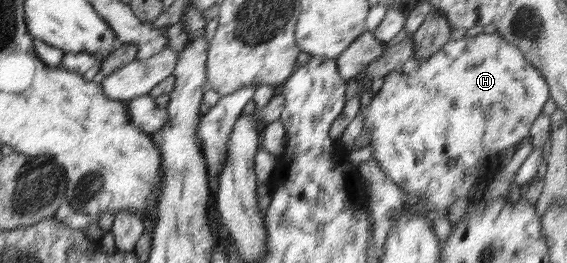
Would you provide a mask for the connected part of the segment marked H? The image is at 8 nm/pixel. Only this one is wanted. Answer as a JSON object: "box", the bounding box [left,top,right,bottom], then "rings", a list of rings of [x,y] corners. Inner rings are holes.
{"box":[364,33,549,213],"rings":[[[479,33],[474,37],[463,37],[451,39],[430,58],[411,57],[403,65],[395,68],[384,76],[384,83],[376,95],[371,95],[372,101],[364,111],[364,129],[370,132],[370,146],[373,148],[373,160],[382,168],[382,172],[390,180],[393,180],[402,190],[409,195],[420,192],[422,194],[422,205],[427,205],[430,210],[445,210],[448,213],[452,203],[460,196],[473,195],[473,186],[488,172],[488,160],[490,156],[497,154],[500,150],[512,148],[518,145],[523,138],[528,137],[536,118],[541,116],[544,104],[549,100],[549,89],[543,74],[531,62],[528,62],[522,51],[510,44],[500,33]]]}

